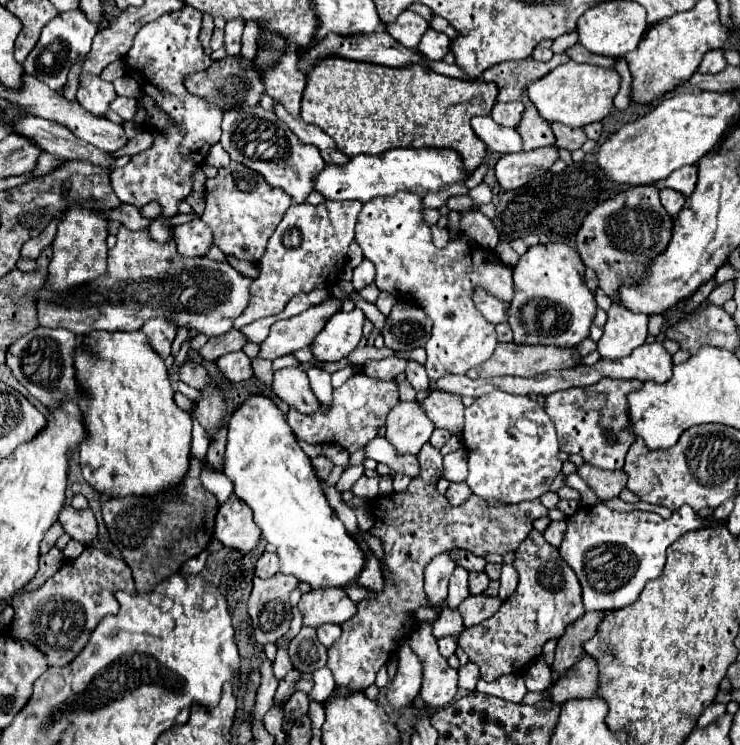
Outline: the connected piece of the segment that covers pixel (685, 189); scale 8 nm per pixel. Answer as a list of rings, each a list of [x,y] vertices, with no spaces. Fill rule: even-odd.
[[[683,166],[663,182],[663,186],[673,188],[683,196],[691,196],[695,184],[697,184],[697,166]]]

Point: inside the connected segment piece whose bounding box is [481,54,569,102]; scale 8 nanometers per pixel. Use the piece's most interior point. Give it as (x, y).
(512, 78)

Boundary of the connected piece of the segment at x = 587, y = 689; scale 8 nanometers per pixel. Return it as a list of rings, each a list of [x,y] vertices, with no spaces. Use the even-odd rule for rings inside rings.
[[[583,656],[571,670],[567,670],[557,682],[547,690],[547,696],[555,704],[563,704],[565,700],[589,698],[595,696],[599,686],[599,670],[591,656]]]

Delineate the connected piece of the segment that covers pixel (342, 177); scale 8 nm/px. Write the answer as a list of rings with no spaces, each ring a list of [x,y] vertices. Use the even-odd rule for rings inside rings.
[[[393,148],[377,156],[359,154],[355,158],[349,158],[347,164],[325,164],[323,172],[315,176],[315,190],[327,200],[369,202],[375,196],[393,196],[401,190],[425,196],[427,192],[435,192],[453,182],[463,184],[467,178],[469,174],[463,170],[461,156],[455,150]]]

